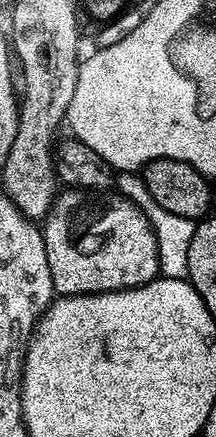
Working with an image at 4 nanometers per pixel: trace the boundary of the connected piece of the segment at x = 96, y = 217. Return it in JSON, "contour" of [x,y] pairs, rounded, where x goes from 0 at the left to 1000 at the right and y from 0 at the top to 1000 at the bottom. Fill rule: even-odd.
{"contour":[[[315,430],[264,446],[194,513],[213,590],[231,600],[241,657],[278,677],[375,677],[440,668],[542,668],[690,650],[745,629],[731,554],[676,490],[620,460],[560,444],[398,439]]]}

